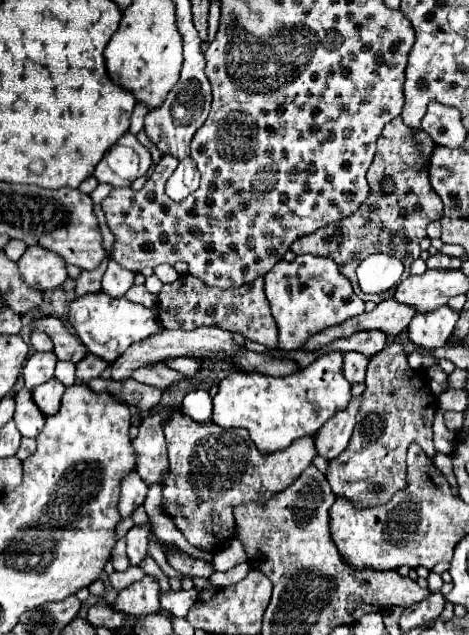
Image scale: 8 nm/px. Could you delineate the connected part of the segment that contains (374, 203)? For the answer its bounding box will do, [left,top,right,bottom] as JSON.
[291,116,443,302]

